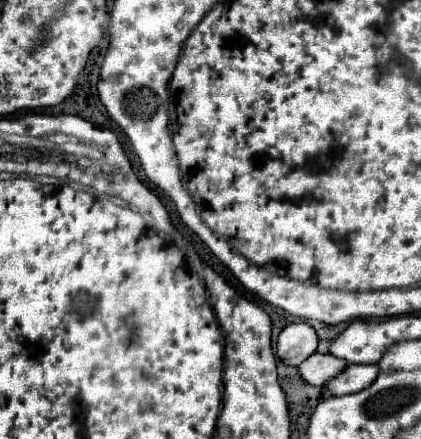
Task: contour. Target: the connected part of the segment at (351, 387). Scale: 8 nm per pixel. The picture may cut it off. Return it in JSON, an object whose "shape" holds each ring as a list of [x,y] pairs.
{"shape":[[[348,365],[338,377],[326,383],[326,389],[332,395],[350,395],[366,389],[380,373],[378,365]]]}

